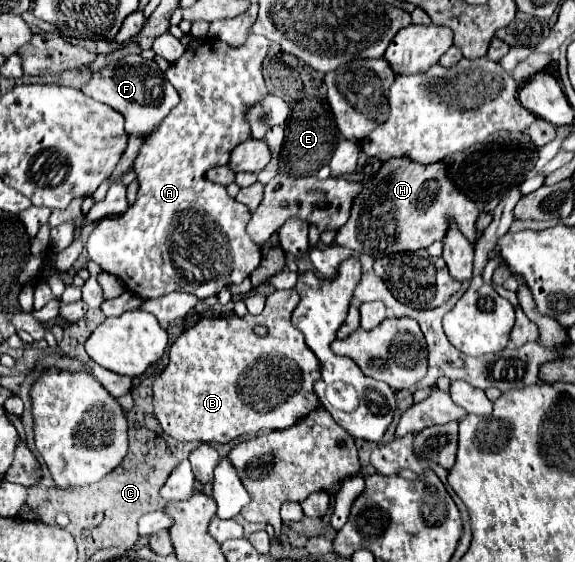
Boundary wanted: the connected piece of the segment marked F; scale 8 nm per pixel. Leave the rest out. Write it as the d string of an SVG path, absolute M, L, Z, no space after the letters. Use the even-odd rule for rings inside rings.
M129 54L121 62L111 62L105 68L93 72L93 78L81 90L97 102L109 104L121 112L125 116L125 130L131 136L149 136L175 108L175 104L179 104L179 94L165 78L157 62L147 60L141 54Z

